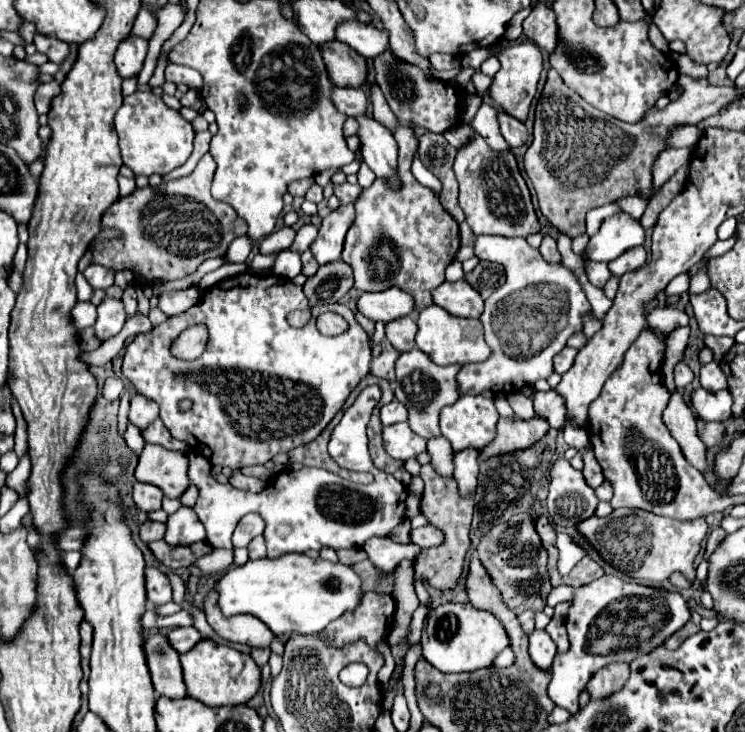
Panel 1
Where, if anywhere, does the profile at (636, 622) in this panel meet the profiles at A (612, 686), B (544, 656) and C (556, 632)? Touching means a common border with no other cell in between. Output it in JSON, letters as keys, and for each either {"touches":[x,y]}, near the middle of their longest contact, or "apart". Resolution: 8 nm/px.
{"A":{"touches":[604,667]},"B":{"touches":[553,660]},"C":{"touches":[567,637]}}

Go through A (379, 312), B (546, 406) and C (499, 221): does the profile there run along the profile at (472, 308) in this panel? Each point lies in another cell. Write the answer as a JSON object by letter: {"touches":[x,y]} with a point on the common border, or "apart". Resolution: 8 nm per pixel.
{"A":"apart","B":"apart","C":"apart"}

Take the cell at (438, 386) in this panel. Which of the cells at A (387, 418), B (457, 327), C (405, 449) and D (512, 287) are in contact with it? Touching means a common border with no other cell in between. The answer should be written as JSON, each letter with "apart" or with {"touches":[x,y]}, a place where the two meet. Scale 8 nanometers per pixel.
{"A":{"touches":[405,405]},"B":{"touches":[434,361]},"C":{"touches":[414,431]},"D":{"touches":[457,382]}}

